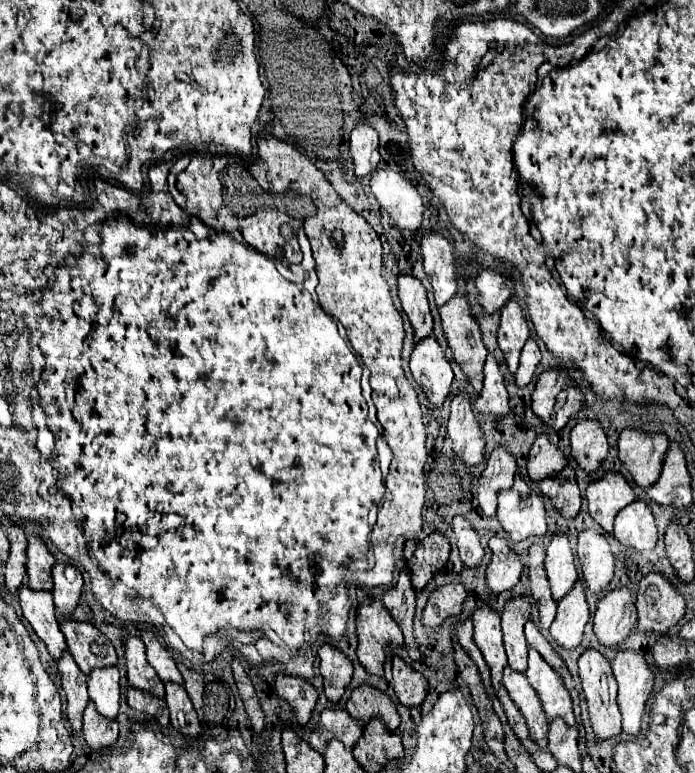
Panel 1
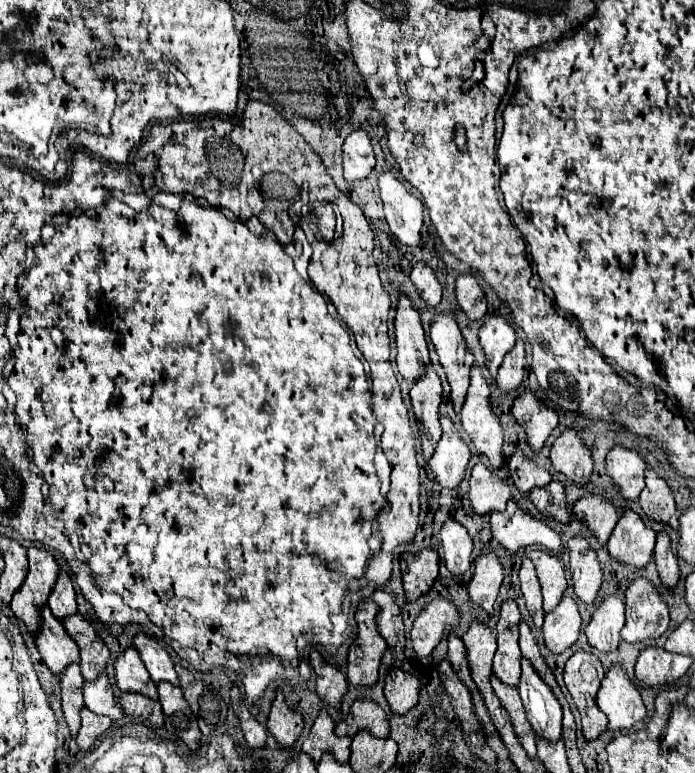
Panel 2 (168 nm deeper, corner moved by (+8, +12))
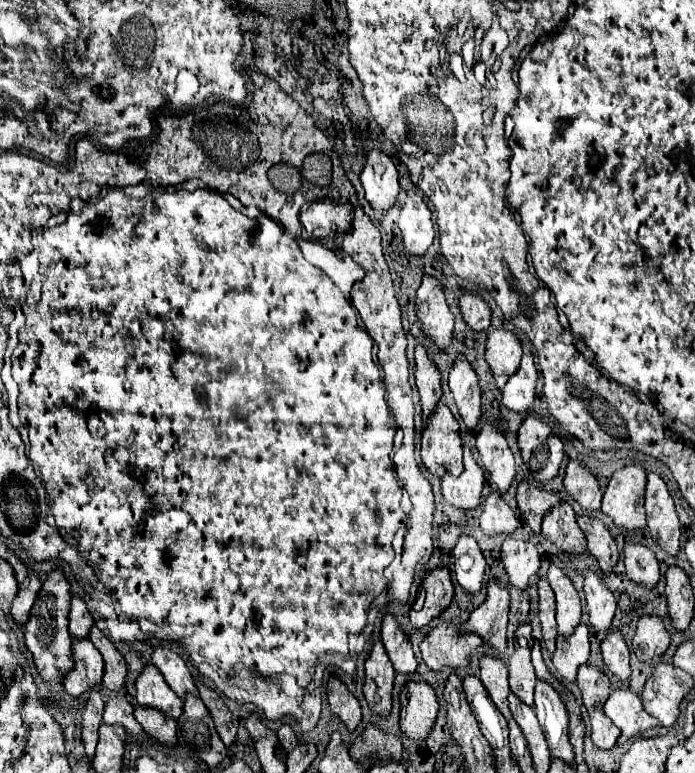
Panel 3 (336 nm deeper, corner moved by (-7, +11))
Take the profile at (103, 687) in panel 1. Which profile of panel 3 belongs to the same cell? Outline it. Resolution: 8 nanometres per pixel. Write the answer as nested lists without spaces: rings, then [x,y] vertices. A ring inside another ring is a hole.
[[[111,698],[105,706],[103,712],[103,722],[105,724],[119,724],[123,726],[131,736],[139,736],[143,732],[143,728],[139,726],[139,722],[133,718],[133,706],[121,698]]]

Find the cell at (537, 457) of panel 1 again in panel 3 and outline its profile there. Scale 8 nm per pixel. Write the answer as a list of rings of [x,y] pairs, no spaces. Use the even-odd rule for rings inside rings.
[[[519,484],[517,486],[517,508],[521,512],[521,518],[529,524],[529,528],[539,534],[543,516],[551,512],[551,508],[559,506],[559,498],[547,490],[541,490],[533,484]]]

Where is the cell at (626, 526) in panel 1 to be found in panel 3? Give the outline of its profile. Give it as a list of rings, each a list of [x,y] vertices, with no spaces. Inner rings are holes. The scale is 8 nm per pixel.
[[[625,544],[623,548],[623,564],[625,574],[631,582],[643,584],[647,588],[655,588],[659,582],[659,562],[647,546],[641,544]]]

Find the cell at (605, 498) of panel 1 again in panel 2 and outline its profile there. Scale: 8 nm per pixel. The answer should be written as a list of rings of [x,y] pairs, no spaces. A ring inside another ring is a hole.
[[[588,493],[574,505],[574,515],[594,531],[598,541],[606,545],[616,521],[618,521],[618,509],[612,505],[610,499],[606,499],[600,493]]]

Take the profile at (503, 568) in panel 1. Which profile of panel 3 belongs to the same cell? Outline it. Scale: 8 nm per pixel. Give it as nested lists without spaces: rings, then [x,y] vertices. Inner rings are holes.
[[[489,582],[487,600],[475,608],[469,620],[459,628],[459,634],[477,634],[495,650],[507,650],[507,612],[509,612],[509,592],[507,588]]]

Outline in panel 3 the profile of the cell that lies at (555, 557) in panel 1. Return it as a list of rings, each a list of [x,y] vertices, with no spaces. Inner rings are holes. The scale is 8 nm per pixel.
[[[557,566],[549,568],[547,576],[553,592],[555,592],[555,602],[557,602],[557,624],[559,624],[559,634],[561,636],[571,636],[575,626],[581,622],[581,602],[579,594],[573,588],[571,580],[565,576],[565,572]]]

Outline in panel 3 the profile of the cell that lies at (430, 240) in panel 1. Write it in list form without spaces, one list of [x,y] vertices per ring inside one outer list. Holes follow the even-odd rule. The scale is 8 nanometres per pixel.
[[[423,278],[415,296],[415,312],[417,320],[423,324],[423,336],[427,336],[439,350],[449,348],[453,340],[453,314],[449,312],[443,286],[437,278]]]

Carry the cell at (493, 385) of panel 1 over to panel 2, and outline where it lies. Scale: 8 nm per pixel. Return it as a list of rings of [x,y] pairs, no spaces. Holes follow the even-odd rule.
[[[472,365],[470,389],[466,395],[466,403],[460,411],[460,419],[466,435],[472,437],[478,453],[486,455],[490,467],[496,469],[502,465],[500,449],[502,449],[504,429],[500,425],[500,419],[492,411],[490,403],[492,393],[482,371],[484,369],[480,365]]]

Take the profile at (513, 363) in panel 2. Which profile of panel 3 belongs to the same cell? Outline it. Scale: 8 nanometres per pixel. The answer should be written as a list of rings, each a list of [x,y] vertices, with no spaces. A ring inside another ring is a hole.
[[[525,354],[519,370],[507,380],[503,386],[503,406],[511,412],[527,416],[535,402],[535,386],[537,386],[537,370],[533,366],[531,354]]]

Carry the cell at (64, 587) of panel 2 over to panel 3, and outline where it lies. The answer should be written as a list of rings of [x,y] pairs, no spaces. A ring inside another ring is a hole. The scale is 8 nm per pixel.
[[[81,598],[71,600],[71,612],[69,612],[69,634],[71,638],[87,638],[93,626],[93,616],[89,614],[85,602]]]

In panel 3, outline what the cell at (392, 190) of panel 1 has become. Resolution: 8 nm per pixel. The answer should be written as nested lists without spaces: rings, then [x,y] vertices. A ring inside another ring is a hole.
[[[407,192],[407,200],[401,208],[397,224],[403,232],[405,250],[413,256],[425,254],[435,238],[435,230],[431,210],[417,192]]]

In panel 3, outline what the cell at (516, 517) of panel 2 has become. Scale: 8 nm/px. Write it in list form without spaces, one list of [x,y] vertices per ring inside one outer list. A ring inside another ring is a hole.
[[[507,536],[503,540],[501,562],[509,578],[509,584],[517,590],[527,590],[541,566],[541,558],[537,554],[535,544],[529,544],[527,540],[515,536]]]

